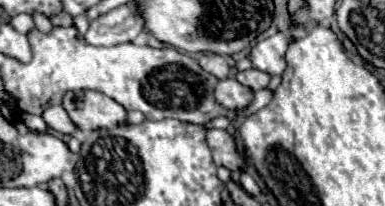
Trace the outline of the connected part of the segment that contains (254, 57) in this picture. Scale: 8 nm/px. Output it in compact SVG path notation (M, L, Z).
M277 33L273 37L267 37L263 41L259 41L253 49L251 49L251 61L255 69L267 71L271 75L281 75L287 67L285 61L285 51L287 47L295 41L295 37L285 35L285 33Z

